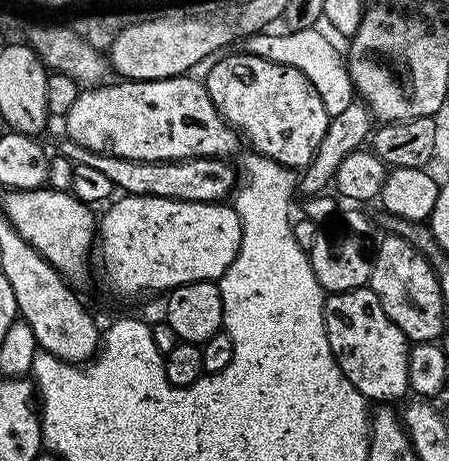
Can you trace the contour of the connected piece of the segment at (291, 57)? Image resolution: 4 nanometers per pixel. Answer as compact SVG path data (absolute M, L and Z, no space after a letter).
M306 25L304 29L282 35L274 35L272 31L254 32L251 35L243 36L239 45L238 49L241 54L264 57L273 63L288 65L290 68L296 68L304 73L320 93L330 117L344 113L349 105L355 102L354 83L351 81L349 66L343 52L335 49L311 26Z

